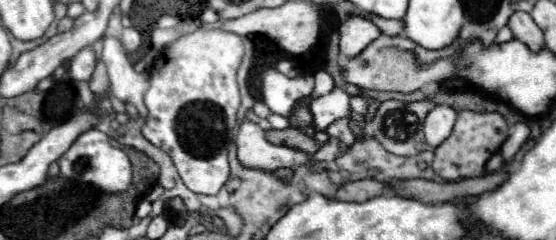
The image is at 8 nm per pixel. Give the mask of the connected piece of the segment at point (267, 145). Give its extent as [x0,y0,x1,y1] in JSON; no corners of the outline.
[236,119,296,171]

